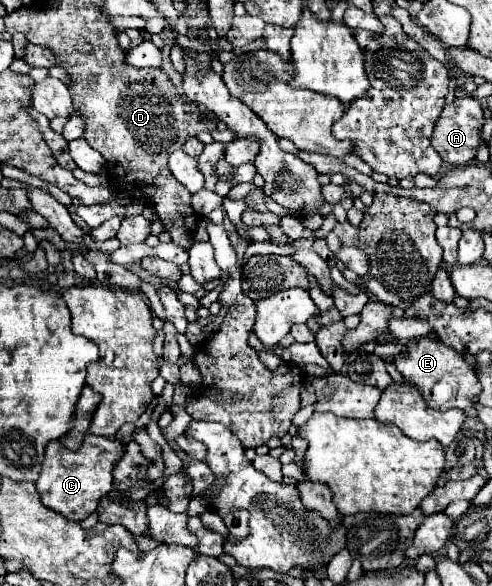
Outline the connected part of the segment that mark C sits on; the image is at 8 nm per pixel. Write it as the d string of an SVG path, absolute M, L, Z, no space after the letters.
M85 434L79 450L69 450L59 440L49 442L37 480L41 502L47 508L63 514L67 520L85 520L91 512L95 512L99 500L113 490L113 466L121 460L123 454L125 448L119 440L109 440L95 434Z

